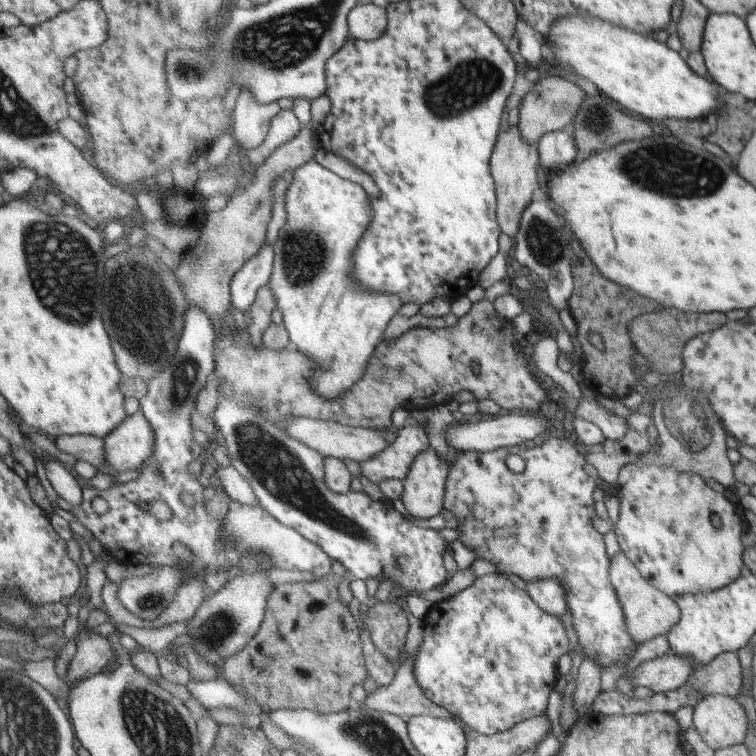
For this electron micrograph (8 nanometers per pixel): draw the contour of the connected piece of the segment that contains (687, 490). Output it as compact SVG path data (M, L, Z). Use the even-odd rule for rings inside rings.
M626 461L622 463L617 480L620 504L619 518L613 524L619 550L654 586L667 596L681 592L715 592L729 587L739 578L743 560L741 532L743 518L735 514L735 506L721 494L709 488L701 476L692 473L679 473L671 467L653 463ZM711 515L717 516L717 524L711 522Z

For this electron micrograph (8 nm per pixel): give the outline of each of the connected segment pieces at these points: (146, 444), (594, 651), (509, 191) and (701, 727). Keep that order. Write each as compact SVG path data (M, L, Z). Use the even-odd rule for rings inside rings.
M143 412L129 416L124 424L116 429L108 438L104 440L105 459L109 468L114 474L133 471L138 474L145 462L154 454L156 435L149 420Z
M547 438L547 440L543 440L543 444L539 444L539 446L535 447L533 446L532 448L516 445L513 447L500 447L496 450L483 453L466 451L455 460L455 464L453 464L449 472L448 481L445 484L444 508L450 511L455 518L459 516L459 508L465 508L467 512L471 512L471 516L475 514L475 516L473 516L473 520L475 520L473 526L471 526L471 528L467 526L467 530L460 532L458 540L476 554L476 559L492 561L498 573L514 574L524 582L547 578L555 578L558 580L560 586L563 588L563 596L565 596L565 604L568 609L567 612L571 615L571 623L573 626L571 629L574 630L577 636L577 643L581 647L582 655L597 666L597 668L601 670L601 674L603 674L603 670L606 669L607 666L613 666L615 662L621 662L621 664L625 665L625 662L629 660L629 656L623 656L623 654L631 654L631 652L635 652L635 648L633 648L633 638L629 636L628 632L625 632L625 626L623 626L623 614L621 614L621 608L619 608L620 601L616 596L611 581L607 580L607 554L605 554L603 540L601 540L603 536L597 534L597 532L591 528L591 516L593 516L593 498L591 498L591 492L593 492L593 488L595 488L595 480L593 480L591 476L585 474L583 464L585 464L583 456L573 448L573 444L569 444L567 439L563 440L563 438ZM507 454L516 454L523 459L525 463L525 469L521 474L518 474L519 482L513 478L514 474L511 474L511 471L507 470L505 464L503 464ZM455 480L457 480L457 488L465 488L465 490L467 490L467 486L469 486L469 492L450 492L449 486L455 484Z
M513 123L507 130L499 132L488 164L490 176L493 176L495 196L497 196L497 224L500 225L501 233L513 240L518 230L521 212L533 200L531 192L535 192L535 188L539 190L537 146L535 143L525 142L520 136L516 123Z
M711 694L692 707L691 722L709 750L741 745L747 732L747 716L734 697Z

